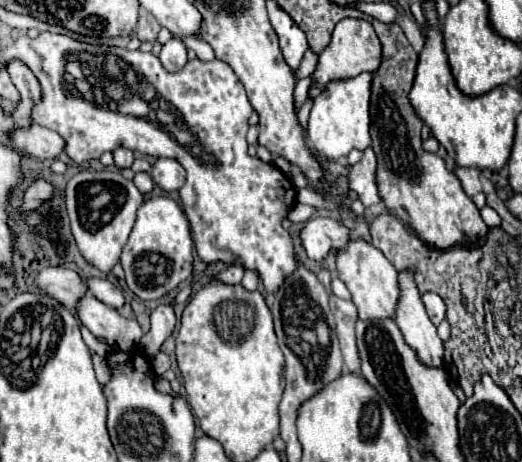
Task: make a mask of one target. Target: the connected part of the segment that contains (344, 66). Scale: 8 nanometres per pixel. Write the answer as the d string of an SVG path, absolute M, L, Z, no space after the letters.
M344 18L336 24L330 44L320 54L316 72L312 74L312 80L316 82L316 86L310 88L310 96L314 98L316 94L320 94L330 80L346 80L362 72L376 72L380 68L380 62L382 62L382 46L376 32L372 30L372 24L358 18Z

